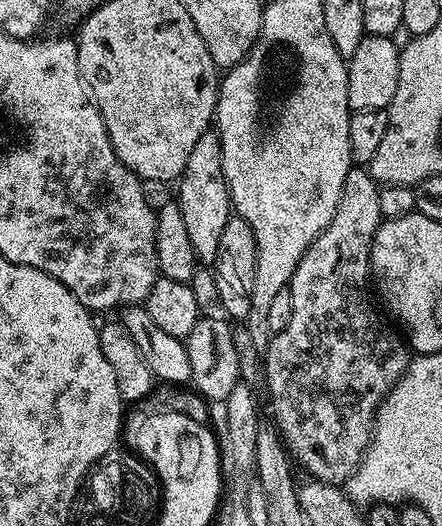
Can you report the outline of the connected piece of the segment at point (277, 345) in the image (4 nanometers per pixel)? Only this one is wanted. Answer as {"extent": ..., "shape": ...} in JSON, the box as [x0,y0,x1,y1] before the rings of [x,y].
{"extent":[263,165,411,485],"shape":[[[355,165],[347,173],[347,181],[343,185],[343,193],[341,194],[341,203],[335,209],[335,217],[327,225],[327,229],[318,239],[316,239],[307,249],[307,253],[303,253],[303,257],[299,261],[299,265],[295,269],[295,273],[291,277],[287,290],[293,298],[293,312],[291,313],[291,322],[288,323],[287,329],[276,332],[269,340],[269,347],[263,354],[263,362],[265,365],[265,382],[264,386],[269,387],[269,395],[273,398],[273,413],[277,417],[275,422],[276,428],[280,432],[280,439],[284,443],[285,450],[298,463],[301,462],[305,466],[305,471],[310,480],[319,483],[332,483],[334,485],[348,484],[349,478],[357,471],[357,466],[361,464],[361,458],[365,455],[365,451],[369,448],[369,443],[373,440],[373,424],[377,417],[377,411],[381,408],[381,400],[388,395],[391,388],[401,380],[401,374],[409,368],[409,360],[411,358],[410,348],[407,346],[406,340],[392,326],[381,320],[382,312],[379,310],[378,304],[369,300],[369,291],[371,295],[371,272],[369,269],[369,254],[371,253],[371,245],[375,233],[382,223],[381,214],[379,213],[379,193],[381,187],[376,179],[369,174],[364,166]]]}

